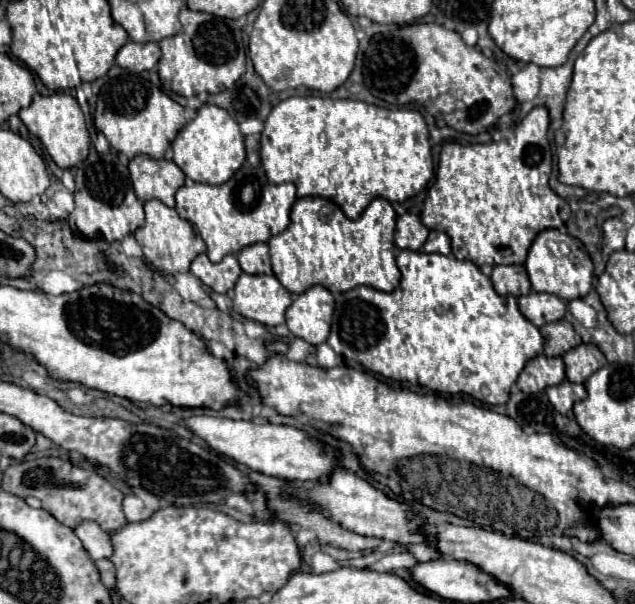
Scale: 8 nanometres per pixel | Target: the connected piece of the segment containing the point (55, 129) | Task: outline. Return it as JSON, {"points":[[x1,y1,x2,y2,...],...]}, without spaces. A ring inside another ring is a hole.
{"points":[[37,93,33,97,33,103,27,109,19,111,19,117,25,123,25,127,33,135,37,135,41,139,41,143,49,151,51,159,61,169,75,167,77,163,81,163,81,161,87,159,91,139,89,139,89,131,87,131,87,125,85,125,83,111,81,111,79,103,71,95,67,95,67,93,55,93,55,95,43,97,43,95]]}

